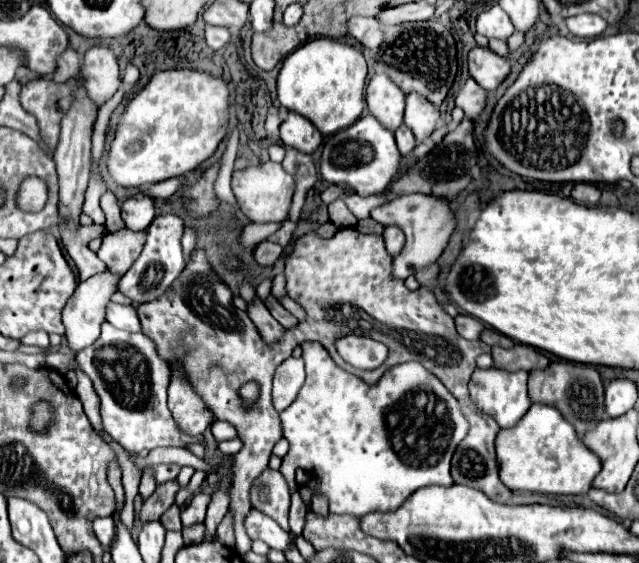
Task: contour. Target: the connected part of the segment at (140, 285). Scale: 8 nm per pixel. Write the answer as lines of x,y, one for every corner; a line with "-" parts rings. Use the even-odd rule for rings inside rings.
174,214
156,216
148,228
148,236
146,236
142,254
132,264
132,268
124,274
124,278
118,284
118,290
136,304
146,304
146,302
158,300
174,284
176,276
180,276
182,268
186,266
186,262
182,258
182,246
180,246
182,234
184,234
182,218
178,218

